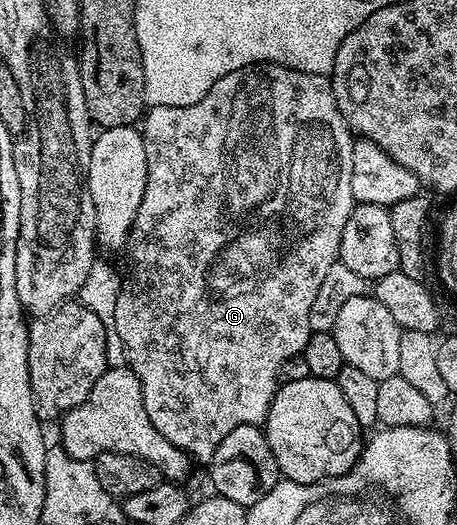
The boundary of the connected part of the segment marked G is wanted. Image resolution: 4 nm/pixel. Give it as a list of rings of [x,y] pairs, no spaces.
[[[257,63],[254,67],[242,67],[225,77],[221,77],[221,81],[217,81],[213,85],[213,89],[209,89],[209,93],[205,97],[201,97],[201,101],[197,101],[193,105],[181,105],[180,107],[177,105],[157,105],[150,108],[141,120],[141,134],[143,144],[145,145],[145,157],[147,158],[145,197],[141,201],[141,209],[137,209],[137,217],[133,217],[133,225],[127,235],[125,252],[127,251],[127,259],[131,262],[131,272],[125,275],[125,282],[119,289],[113,329],[119,334],[121,341],[125,345],[127,350],[127,367],[139,379],[141,393],[145,397],[145,413],[149,413],[149,421],[153,421],[157,433],[161,433],[161,437],[165,437],[170,443],[177,445],[177,449],[189,455],[196,464],[203,463],[203,465],[207,465],[210,464],[213,453],[217,453],[217,445],[221,445],[221,441],[225,441],[225,436],[228,433],[233,433],[233,429],[237,429],[237,425],[259,425],[266,420],[275,392],[281,383],[281,376],[279,374],[281,365],[285,365],[285,361],[289,361],[289,357],[302,355],[305,345],[309,341],[312,332],[309,325],[309,309],[313,306],[313,300],[317,297],[317,288],[321,285],[322,279],[325,278],[329,265],[333,265],[339,259],[341,233],[345,233],[345,221],[349,221],[351,211],[356,205],[355,198],[353,197],[353,188],[351,188],[349,182],[353,177],[355,139],[353,138],[351,128],[347,126],[347,123],[343,120],[341,113],[337,109],[337,101],[333,97],[331,80],[328,76],[318,75],[317,73],[305,73],[297,69],[282,67],[276,63]]]

